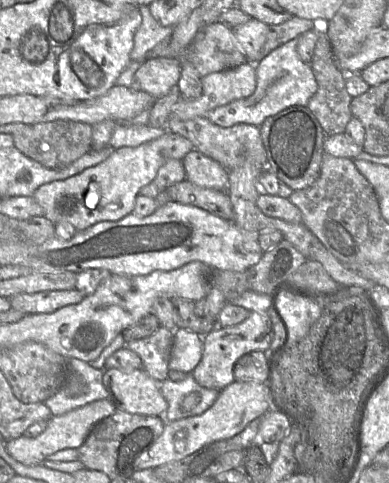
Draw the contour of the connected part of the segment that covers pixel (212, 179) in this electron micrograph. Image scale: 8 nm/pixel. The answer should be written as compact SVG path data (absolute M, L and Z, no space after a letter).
M196 149L188 152L182 161L186 178L190 182L207 189L225 191L228 194L228 171L217 161Z

